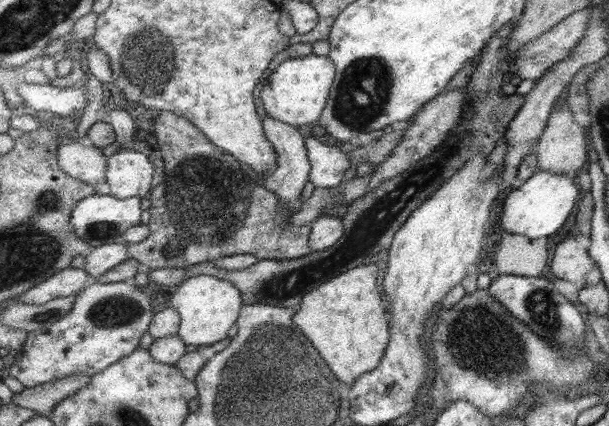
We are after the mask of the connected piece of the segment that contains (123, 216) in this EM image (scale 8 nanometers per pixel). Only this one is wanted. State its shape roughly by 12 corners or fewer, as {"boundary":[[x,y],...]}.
{"boundary":[[95,193],[75,204],[75,234],[93,248],[141,224],[139,196]]}

